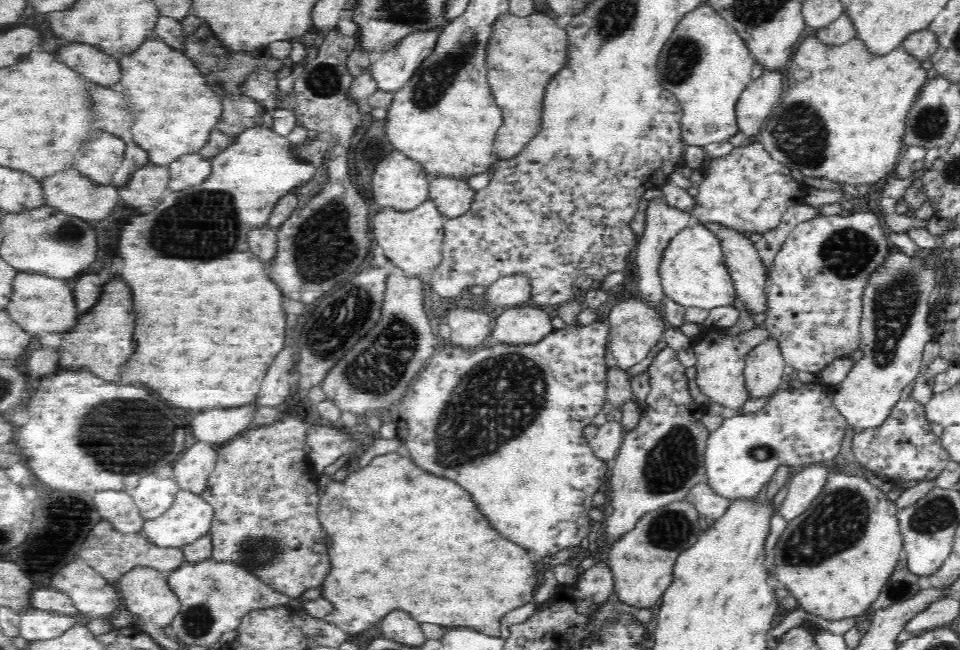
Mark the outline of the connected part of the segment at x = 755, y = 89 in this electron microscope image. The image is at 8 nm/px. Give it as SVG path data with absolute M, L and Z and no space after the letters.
M780 69L763 73L740 93L734 104L735 123L739 132L743 132L753 140L761 129L764 119L770 114L772 106L779 102L782 78Z

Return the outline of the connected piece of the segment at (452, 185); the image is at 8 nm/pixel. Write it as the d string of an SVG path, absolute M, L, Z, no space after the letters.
M430 176L428 196L444 218L461 215L472 202L475 192L460 176Z

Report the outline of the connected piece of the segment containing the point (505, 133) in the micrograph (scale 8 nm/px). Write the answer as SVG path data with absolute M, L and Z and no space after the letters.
M510 11L498 15L485 48L484 66L491 93L502 112L492 148L496 158L511 159L538 132L545 86L567 59L567 33L554 19L540 12L516 16Z

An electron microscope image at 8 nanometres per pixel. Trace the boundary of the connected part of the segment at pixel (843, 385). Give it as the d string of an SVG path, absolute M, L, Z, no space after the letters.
M891 244L881 263L867 274L859 296L861 304L859 341L855 348L862 354L860 358L856 357L856 360L852 360L853 363L846 376L832 386L833 403L854 432L864 427L879 425L892 406L901 400L902 389L912 384L919 374L924 344L934 336L933 327L928 325L927 320L931 311L928 308L930 293L935 288L936 268L938 268L938 260L934 256L928 256L927 253L924 256L922 254L908 256L898 246Z

